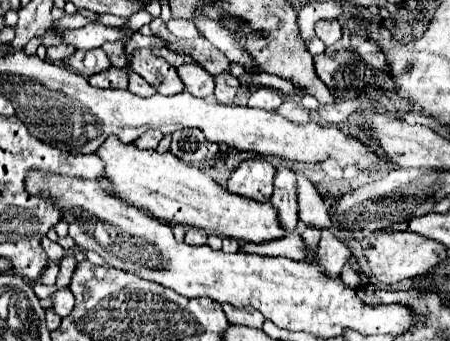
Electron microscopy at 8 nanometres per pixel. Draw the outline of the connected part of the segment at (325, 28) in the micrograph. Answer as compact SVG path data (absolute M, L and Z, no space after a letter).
M317 21L315 33L325 45L333 45L341 39L341 23L339 21Z

